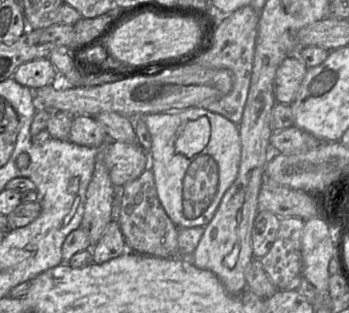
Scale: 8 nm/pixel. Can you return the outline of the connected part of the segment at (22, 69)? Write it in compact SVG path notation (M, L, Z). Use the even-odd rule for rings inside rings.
M39 58L21 64L12 78L33 91L49 85L53 85L55 89L62 89L63 86L62 79L49 58Z

